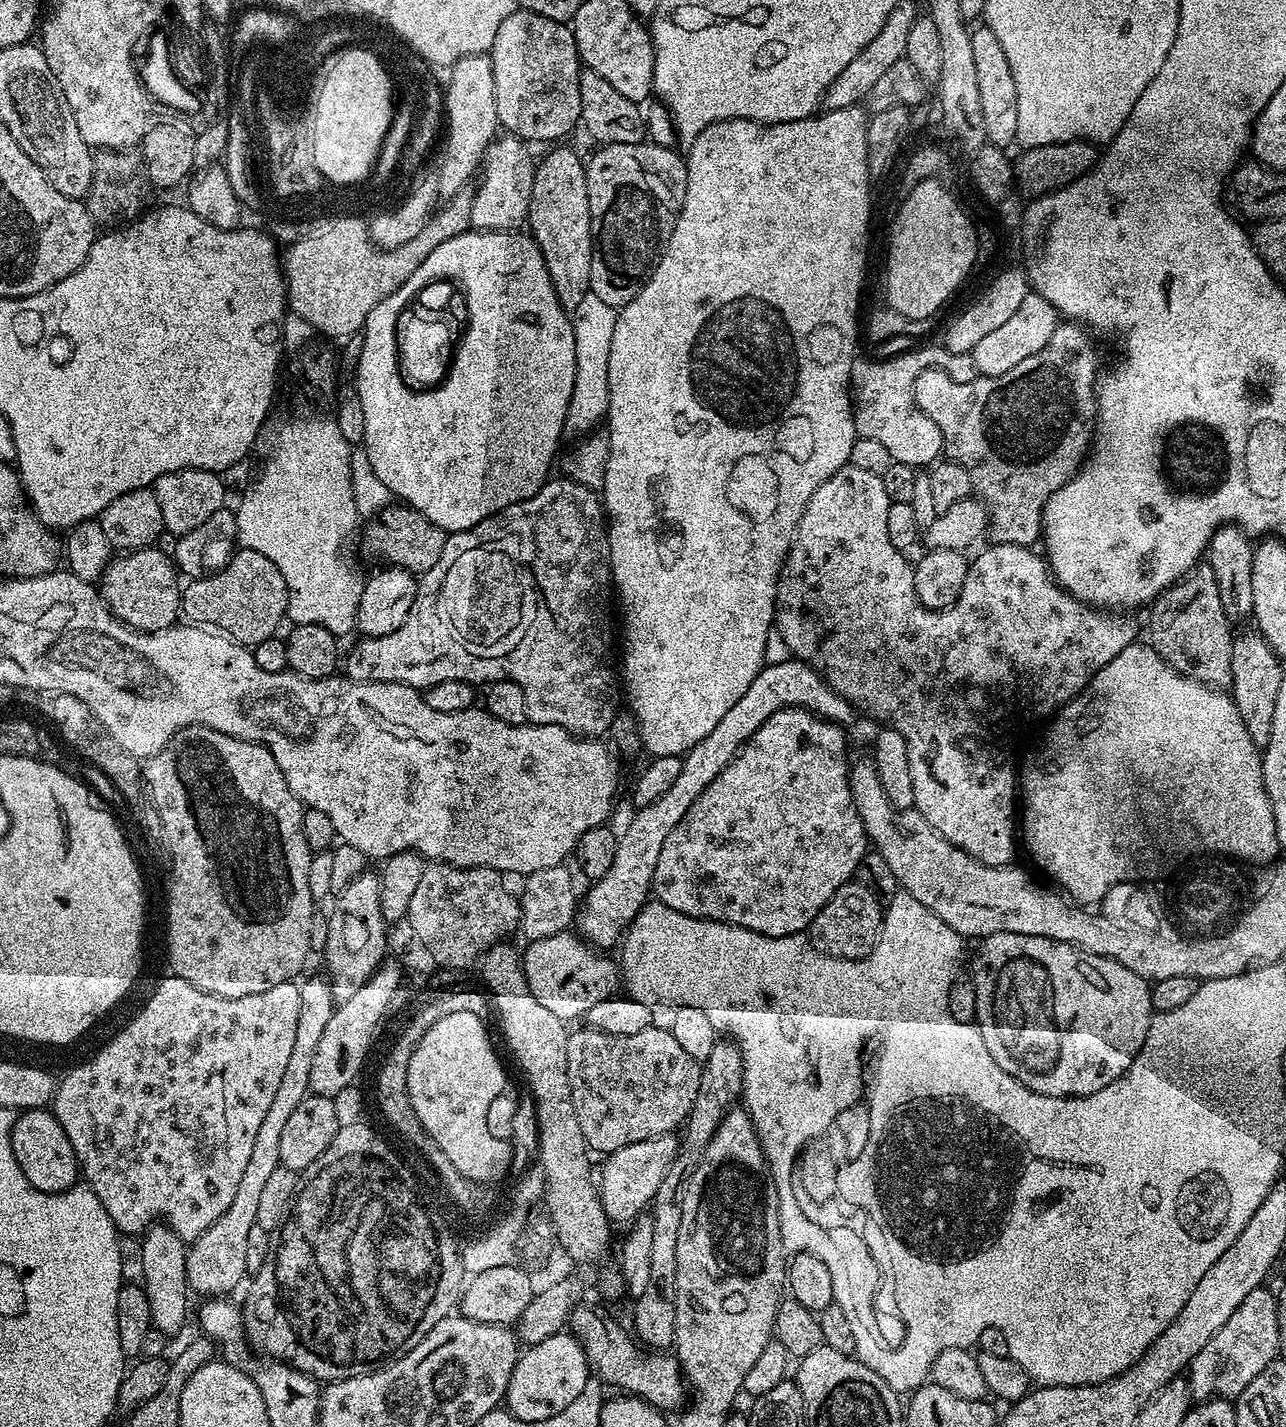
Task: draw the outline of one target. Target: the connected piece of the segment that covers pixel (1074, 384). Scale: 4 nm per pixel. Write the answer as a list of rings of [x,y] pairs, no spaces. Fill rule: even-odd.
[[[1075,322],[1057,323],[1050,342],[1046,346],[1042,346],[1042,350],[1038,350],[1038,354],[1025,358],[1021,364],[1014,366],[1014,370],[1009,370],[1008,373],[1001,376],[977,375],[976,379],[970,382],[954,382],[954,378],[950,378],[950,374],[946,374],[942,368],[927,368],[922,370],[922,374],[918,374],[914,384],[916,405],[936,423],[938,430],[942,430],[947,459],[951,463],[962,465],[970,474],[975,495],[980,503],[985,504],[988,508],[988,536],[993,544],[1009,544],[1023,548],[1035,545],[1035,540],[1037,543],[1041,539],[1044,530],[1044,507],[1048,499],[1062,486],[1066,486],[1068,479],[1080,471],[1080,465],[1089,455],[1098,419],[1096,406],[1098,371],[1096,372],[1096,348],[1088,336],[1091,336],[1089,329]]]

